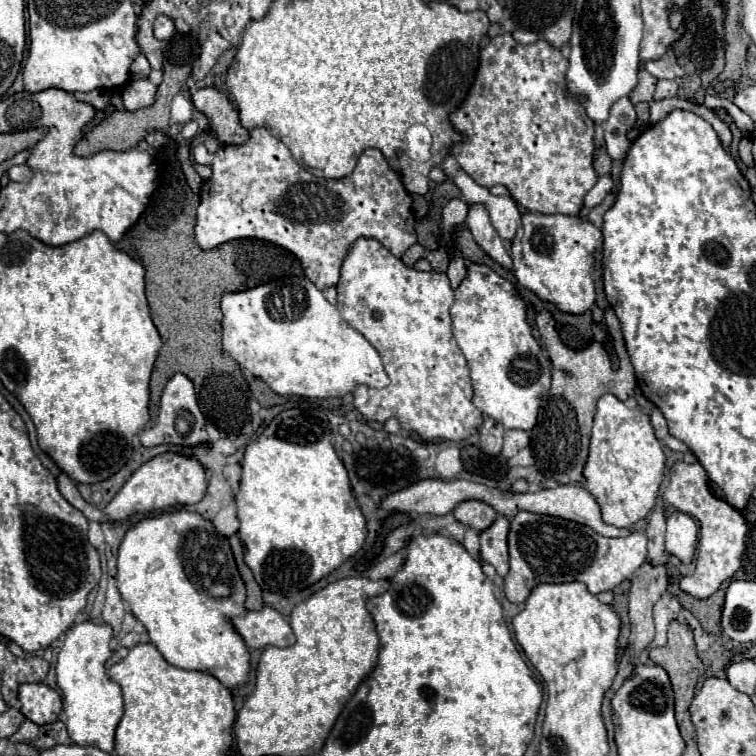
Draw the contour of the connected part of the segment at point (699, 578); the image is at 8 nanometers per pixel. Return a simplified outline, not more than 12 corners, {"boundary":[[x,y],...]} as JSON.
{"boundary":[[677,461],[659,503],[699,521],[695,571],[711,597],[741,567],[747,519],[711,493],[699,463]]}

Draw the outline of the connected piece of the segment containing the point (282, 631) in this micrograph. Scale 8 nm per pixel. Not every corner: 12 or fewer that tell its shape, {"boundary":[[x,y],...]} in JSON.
{"boundary":[[273,609],[231,619],[249,649],[289,647],[295,635]]}

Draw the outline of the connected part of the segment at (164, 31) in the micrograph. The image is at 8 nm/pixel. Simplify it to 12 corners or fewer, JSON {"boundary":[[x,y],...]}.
{"boundary":[[167,15],[155,19],[153,29],[159,41],[171,39],[175,25]]}

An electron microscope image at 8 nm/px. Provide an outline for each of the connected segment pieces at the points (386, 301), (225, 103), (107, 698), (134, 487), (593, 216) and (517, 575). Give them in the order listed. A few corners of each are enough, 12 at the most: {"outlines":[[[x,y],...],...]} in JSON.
{"outlines":[[[359,239],[341,317],[391,383],[357,387],[367,421],[425,443],[463,441],[483,415],[453,341],[447,275]],[[205,87],[191,95],[221,143],[239,145],[249,131],[221,91]],[[77,623],[57,657],[71,741],[113,753],[121,687],[109,625]],[[163,453],[141,465],[107,507],[91,507],[65,473],[61,495],[89,521],[199,503],[205,469]],[[613,193],[603,203],[589,211],[589,219],[595,227],[603,225],[605,211],[613,205]],[[521,511],[505,595],[581,581],[597,595],[647,559],[647,535],[607,539]]]}

